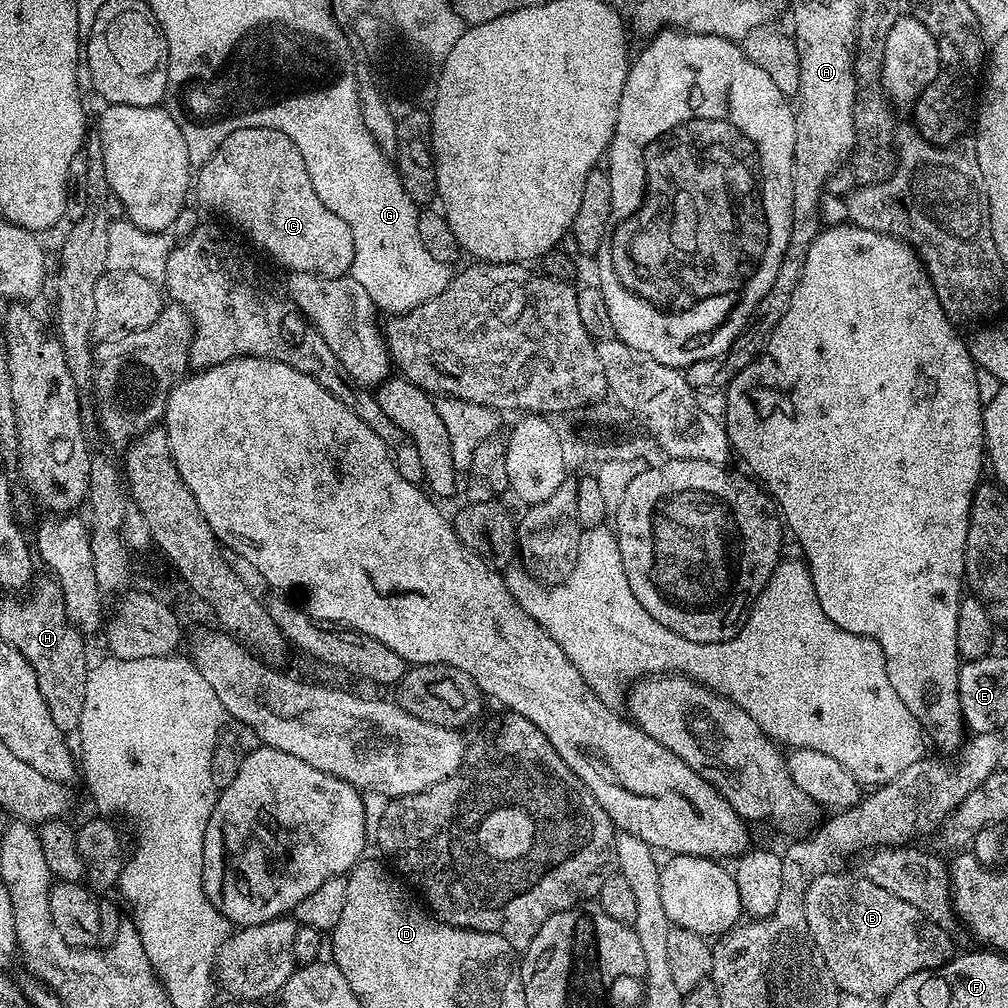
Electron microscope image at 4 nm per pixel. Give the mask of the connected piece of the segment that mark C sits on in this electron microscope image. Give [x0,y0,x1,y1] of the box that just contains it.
[194,128,356,276]

